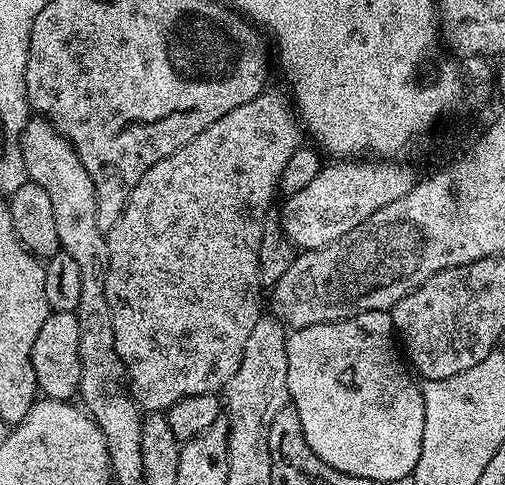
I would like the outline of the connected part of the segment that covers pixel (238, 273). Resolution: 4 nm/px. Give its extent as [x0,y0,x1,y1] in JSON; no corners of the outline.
[106,89,302,413]

